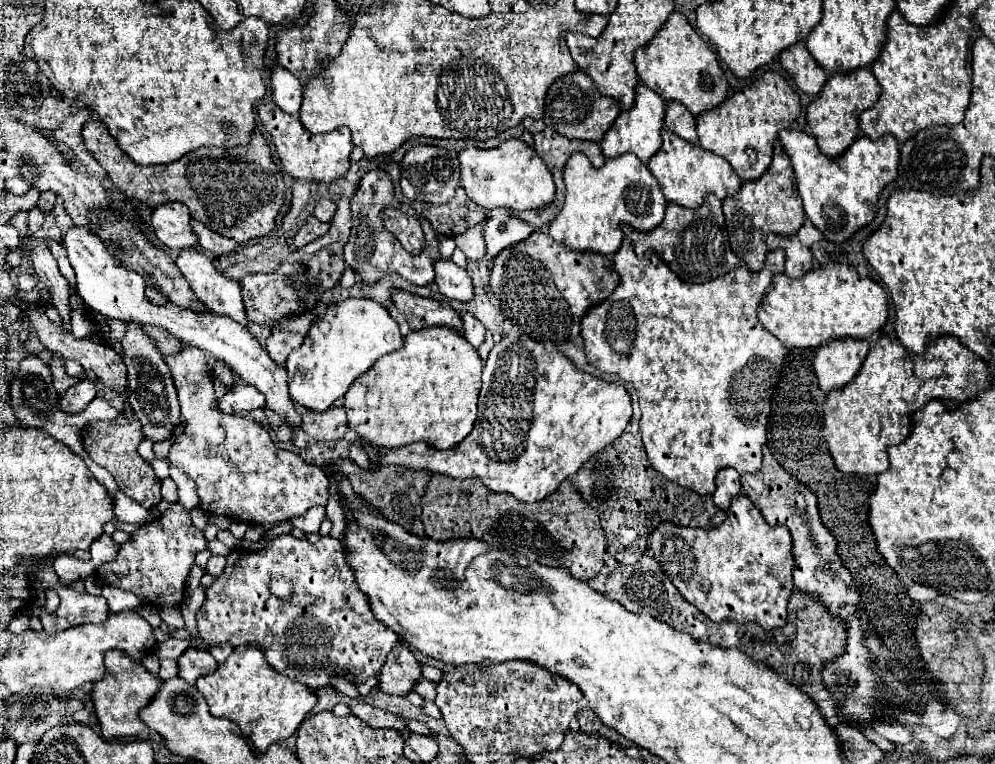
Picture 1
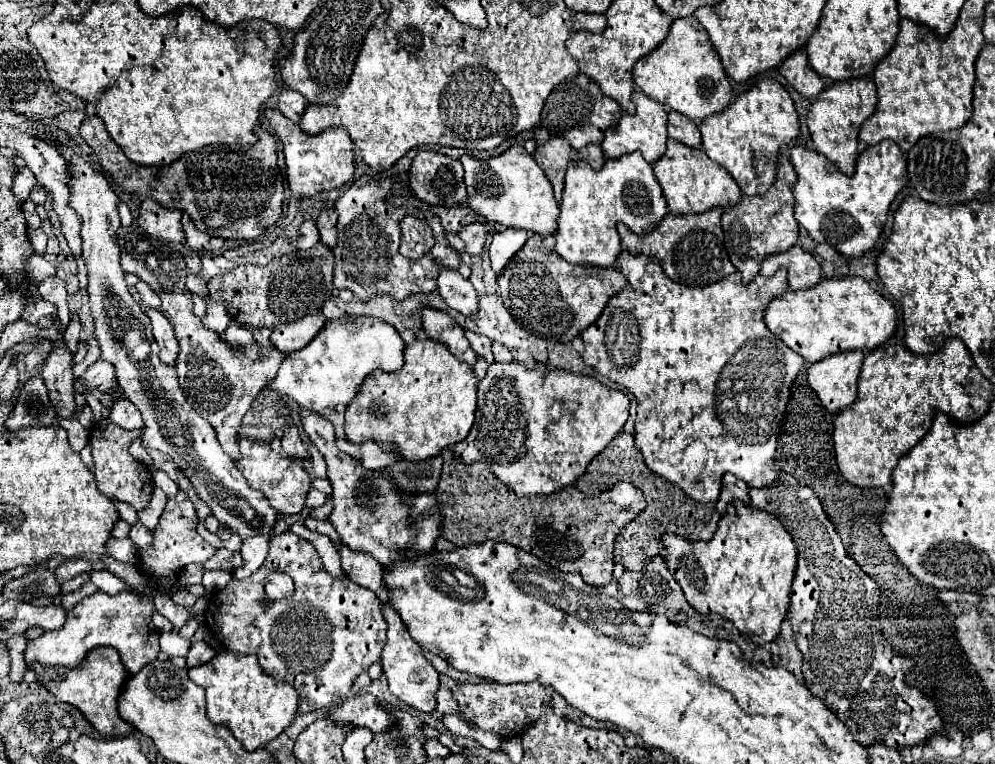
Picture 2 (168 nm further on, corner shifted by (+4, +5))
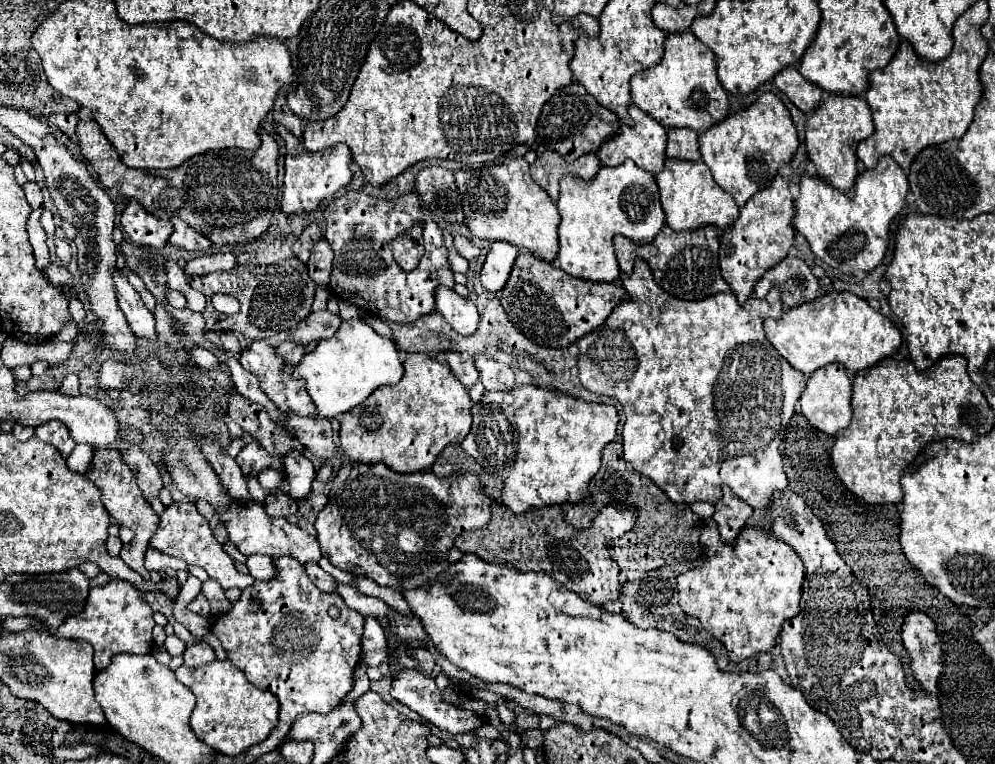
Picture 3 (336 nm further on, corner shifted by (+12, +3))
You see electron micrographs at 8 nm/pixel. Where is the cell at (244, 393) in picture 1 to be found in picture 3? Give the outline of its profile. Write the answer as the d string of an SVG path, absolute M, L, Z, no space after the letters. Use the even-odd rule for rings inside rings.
M358 317L342 321L334 337L320 339L316 347L304 353L300 363L292 369L292 377L306 381L306 391L318 409L318 417L326 419L338 417L340 413L360 405L374 389L398 383L402 373L404 369L402 361L398 359L394 341L378 335Z

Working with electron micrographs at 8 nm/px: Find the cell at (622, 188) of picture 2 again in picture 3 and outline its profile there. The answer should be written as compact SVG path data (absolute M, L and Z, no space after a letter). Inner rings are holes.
M624 161L618 167L600 167L596 177L584 181L576 175L566 175L560 181L560 249L556 261L562 271L586 281L616 281L620 275L614 255L612 237L616 233L634 243L650 243L664 225L658 185L652 173L638 169L634 161Z

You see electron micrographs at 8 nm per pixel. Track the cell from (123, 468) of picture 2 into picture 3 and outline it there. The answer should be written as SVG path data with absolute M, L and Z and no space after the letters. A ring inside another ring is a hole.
M96 449L96 451L94 451L94 457L92 457L92 467L90 467L90 471L84 473L84 477L86 477L88 481L92 481L92 483L102 491L100 501L102 501L104 507L110 511L110 515L112 515L118 523L130 527L130 529L136 533L134 539L124 545L120 557L124 559L126 565L130 565L130 569L146 575L146 571L144 571L144 555L146 555L146 549L148 549L148 541L150 541L150 537L154 535L160 519L158 519L158 515L152 511L150 503L142 497L142 491L140 491L138 485L136 485L136 477L134 477L132 469L122 461L122 457L120 457L120 453L118 453L116 449Z

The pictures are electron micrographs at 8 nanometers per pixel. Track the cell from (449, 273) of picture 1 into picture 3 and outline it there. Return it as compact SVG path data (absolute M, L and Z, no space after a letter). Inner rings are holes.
M440 285L436 289L436 311L460 335L470 335L478 327L476 305L468 297L460 297L454 289L450 289L446 285Z

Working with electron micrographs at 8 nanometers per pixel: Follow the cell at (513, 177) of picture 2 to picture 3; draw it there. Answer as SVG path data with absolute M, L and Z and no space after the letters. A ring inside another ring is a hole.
M508 157L500 165L482 169L466 169L454 173L462 195L462 209L466 225L472 235L480 239L500 239L516 247L524 247L544 261L552 261L558 253L558 223L560 215L556 203L530 177L530 165L524 157Z

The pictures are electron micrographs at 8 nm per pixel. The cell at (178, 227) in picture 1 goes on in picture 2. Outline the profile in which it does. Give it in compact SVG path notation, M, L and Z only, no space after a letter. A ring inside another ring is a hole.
M144 199L138 213L138 225L156 239L166 239L174 243L184 243L184 231L180 223L182 213L164 209L152 199Z

